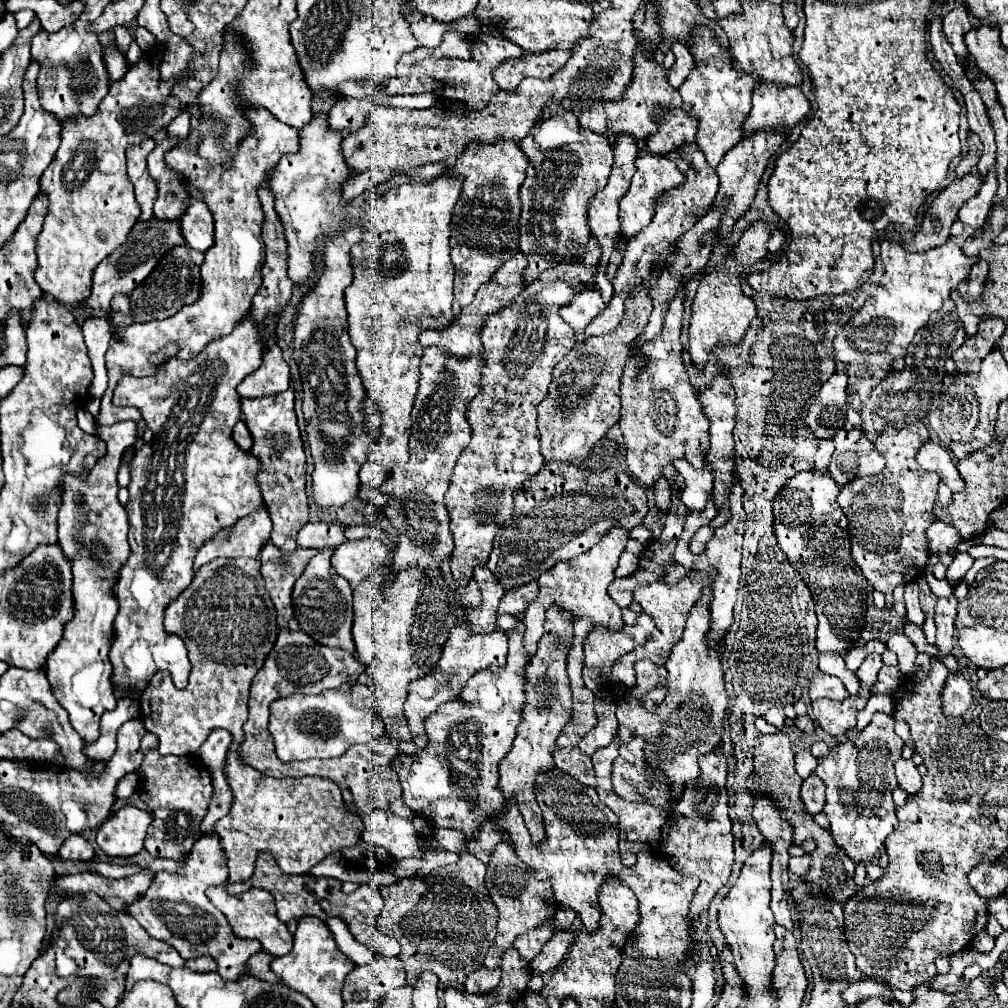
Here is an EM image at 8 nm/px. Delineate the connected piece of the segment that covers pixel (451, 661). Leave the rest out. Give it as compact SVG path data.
M465 622L455 626L449 634L449 642L445 644L445 650L441 654L441 660L439 660L437 668L431 674L427 674L425 678L411 682L409 698L405 702L405 716L407 716L407 724L409 724L409 730L411 730L413 742L423 748L425 742L427 742L425 728L423 728L425 718L443 702L456 700L465 682L467 682L467 676L473 676L477 670L483 670L483 668L489 668L489 666L503 666L505 664L505 654L507 654L507 642L505 642L503 632L473 636Z

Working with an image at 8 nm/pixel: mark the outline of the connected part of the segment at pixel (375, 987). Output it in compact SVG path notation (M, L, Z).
M375 956L369 966L355 966L343 986L343 1000L383 998L389 990L405 986L405 968L399 958Z

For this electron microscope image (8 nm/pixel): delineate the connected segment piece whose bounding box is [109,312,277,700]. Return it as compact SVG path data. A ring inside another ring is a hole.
M249 312L235 322L235 328L231 334L227 336L221 336L217 340L211 340L193 360L179 360L179 358L173 358L169 360L167 364L161 364L161 368L153 374L153 376L145 376L145 378L135 378L135 376L125 376L121 378L121 382L117 384L115 388L115 394L113 394L113 404L115 406L133 406L141 412L143 420L147 422L147 426L153 430L153 440L145 446L141 446L135 456L133 456L133 462L131 462L131 484L129 484L129 502L125 506L127 514L129 514L129 546L131 546L131 554L127 558L127 562L121 566L119 570L119 576L117 576L117 584L115 584L115 596L117 596L117 602L119 602L119 614L115 618L115 634L117 638L113 640L113 646L109 650L109 660L113 664L113 684L123 688L123 686L135 686L137 688L137 694L133 696L135 700L139 698L141 690L149 684L149 680L153 678L153 674L157 670L169 670L171 676L175 678L175 686L177 688L185 688L187 686L187 680L189 680L189 672L191 672L191 662L189 662L189 656L187 656L187 648L185 644L181 642L181 638L175 638L175 636L169 636L163 628L163 614L165 614L165 608L169 606L169 602L173 598L177 598L177 594L181 594L181 590L185 590L185 586L189 586L189 582L193 580L193 558L199 550L199 546L203 546L213 534L217 534L219 528L227 528L227 526L233 526L239 518L251 514L253 510L257 510L259 504L263 504L263 498L261 498L261 490L257 486L257 470L259 470L259 462L257 458L253 458L249 452L243 452L243 450L237 450L237 446L233 446L233 440L231 440L231 426L235 426L235 422L241 418L241 404L239 404L239 394L237 394L237 384L251 372L255 372L261 362L263 362L263 352L265 352L265 346L263 346L263 334L269 334L269 338L275 334L275 328L277 328L277 318L275 316L267 316L263 322L257 322L249 316Z

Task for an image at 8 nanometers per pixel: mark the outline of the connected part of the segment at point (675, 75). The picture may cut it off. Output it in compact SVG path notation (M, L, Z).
M679 42L679 50L673 50L673 54L677 56L673 68L669 70L669 84L679 88L681 82L687 78L687 74L693 70L695 62L693 62L693 56L689 54L687 46L683 46L683 42Z

